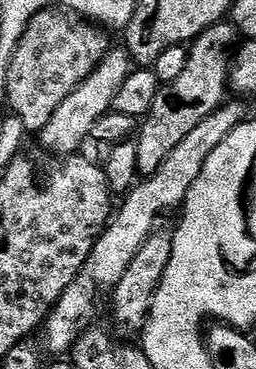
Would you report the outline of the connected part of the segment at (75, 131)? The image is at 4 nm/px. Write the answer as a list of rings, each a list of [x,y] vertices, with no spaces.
[[[112,48],[108,52],[102,63],[71,92],[69,99],[65,99],[65,103],[61,103],[61,107],[53,111],[49,123],[45,123],[45,127],[38,130],[37,137],[40,143],[51,152],[48,154],[78,154],[82,144],[91,137],[93,123],[97,123],[97,119],[101,119],[103,113],[112,112],[113,95],[117,95],[117,87],[121,87],[121,83],[125,83],[125,79],[131,74],[132,65],[133,62],[126,48]]]

